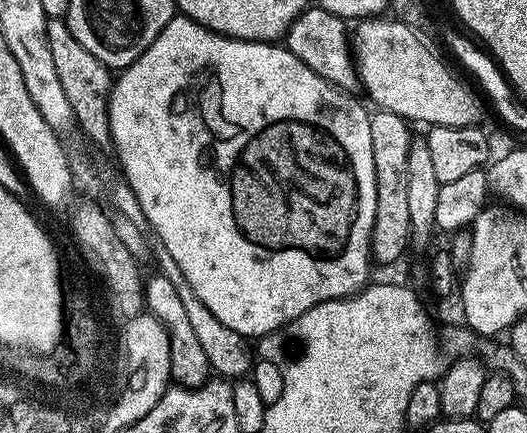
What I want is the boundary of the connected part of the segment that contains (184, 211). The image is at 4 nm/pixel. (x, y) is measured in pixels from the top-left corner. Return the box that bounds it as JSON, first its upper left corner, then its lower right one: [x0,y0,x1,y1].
[109,18,377,337]

